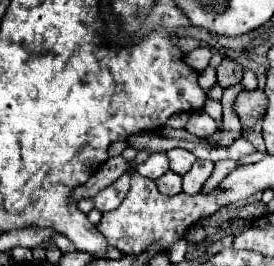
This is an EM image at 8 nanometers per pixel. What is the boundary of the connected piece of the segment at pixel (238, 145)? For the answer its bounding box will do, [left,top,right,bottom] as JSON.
[229,138,257,158]

